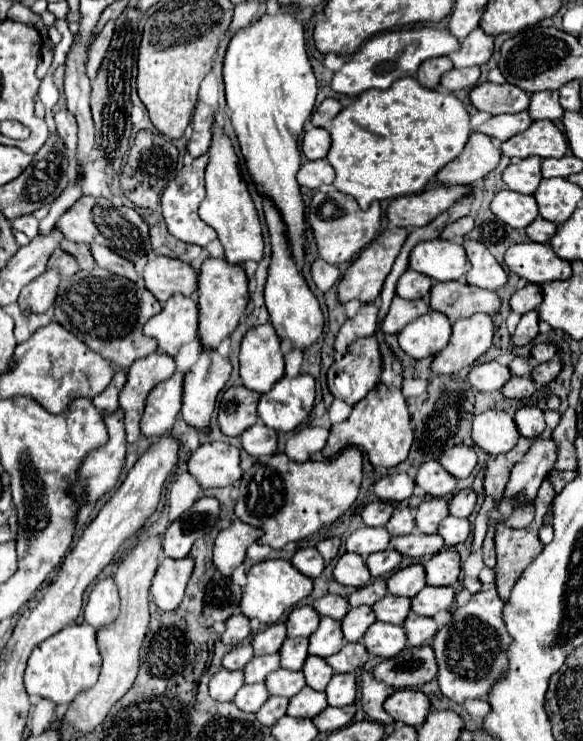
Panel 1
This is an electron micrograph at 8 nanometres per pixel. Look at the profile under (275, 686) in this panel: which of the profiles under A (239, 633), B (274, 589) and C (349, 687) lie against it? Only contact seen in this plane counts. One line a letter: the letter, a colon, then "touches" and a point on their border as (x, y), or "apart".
A: apart
B: apart
C: apart

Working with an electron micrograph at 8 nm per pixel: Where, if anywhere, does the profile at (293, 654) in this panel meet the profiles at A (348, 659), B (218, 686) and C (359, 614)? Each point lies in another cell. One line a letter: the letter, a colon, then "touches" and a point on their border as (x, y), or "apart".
A: apart
B: apart
C: apart

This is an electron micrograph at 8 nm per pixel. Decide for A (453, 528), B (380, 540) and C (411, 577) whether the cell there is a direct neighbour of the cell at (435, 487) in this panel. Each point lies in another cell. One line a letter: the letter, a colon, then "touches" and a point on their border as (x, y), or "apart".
A: apart
B: apart
C: apart

